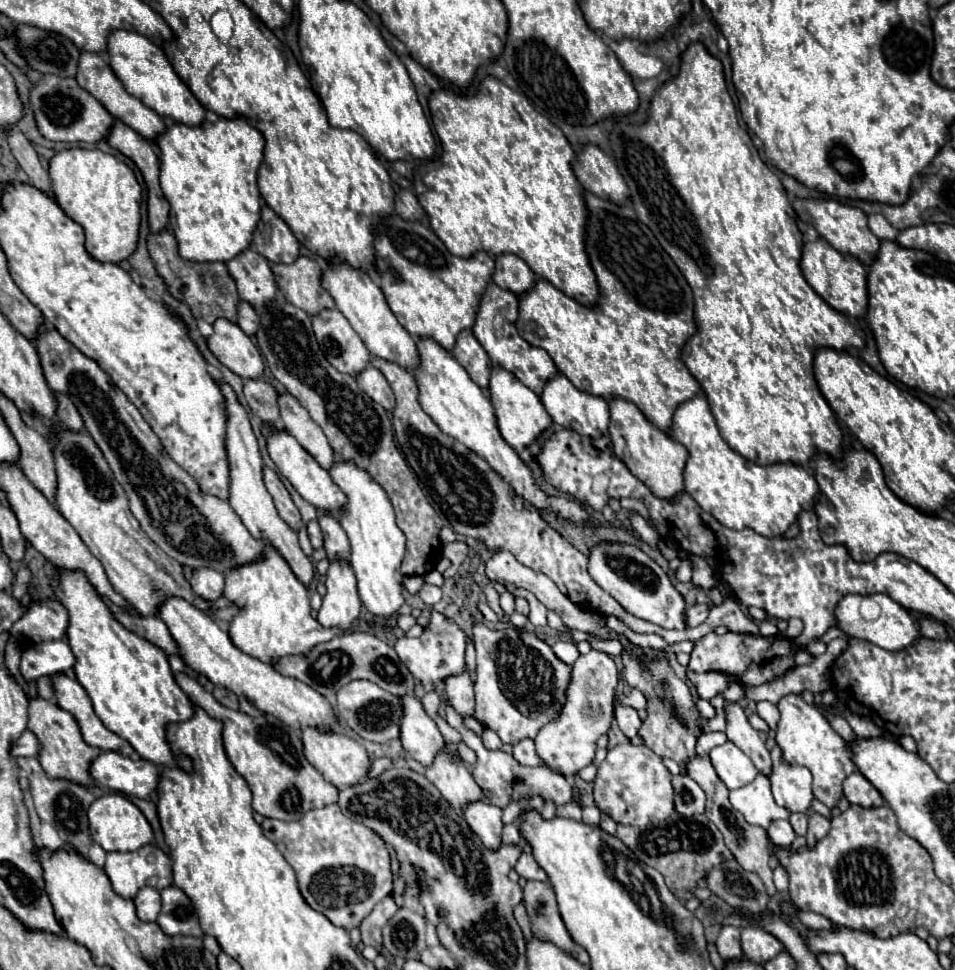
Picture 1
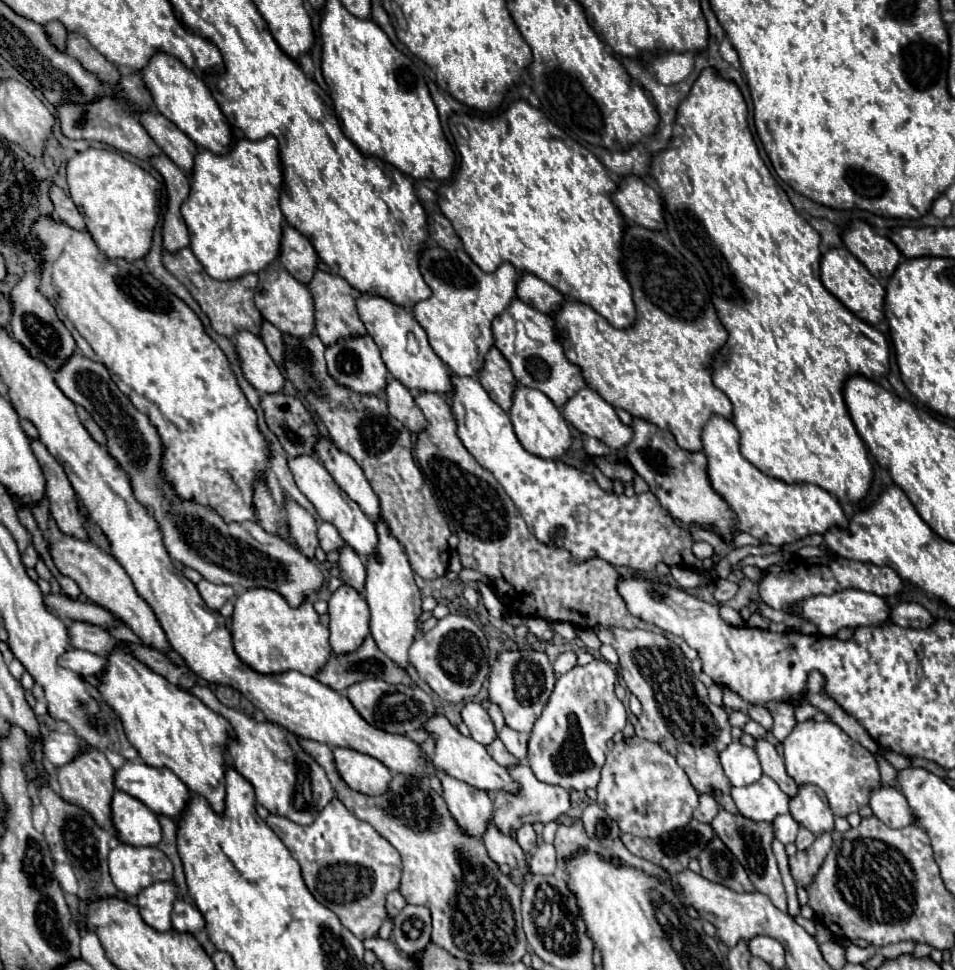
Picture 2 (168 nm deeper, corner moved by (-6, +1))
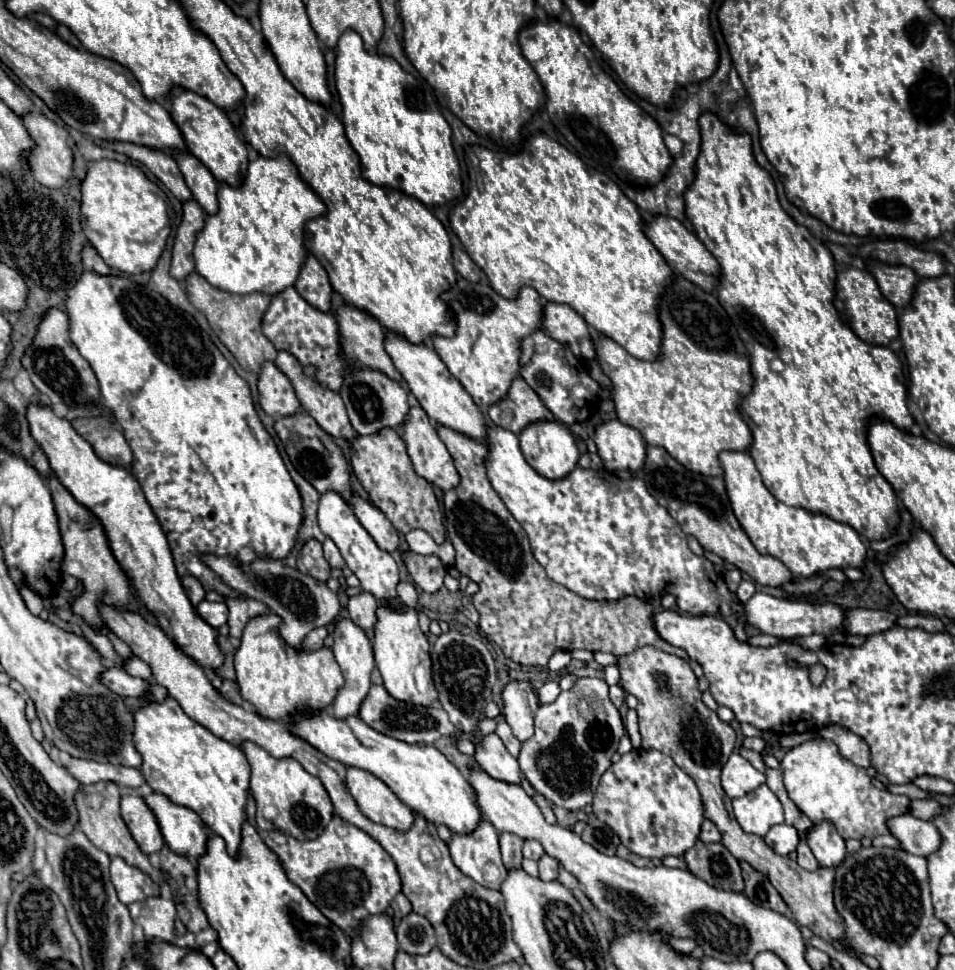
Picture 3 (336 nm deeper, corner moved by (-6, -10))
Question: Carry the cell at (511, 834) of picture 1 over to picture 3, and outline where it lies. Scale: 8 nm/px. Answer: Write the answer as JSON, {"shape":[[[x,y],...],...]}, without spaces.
{"shape":[[[525,840],[525,844],[523,844],[523,856],[525,858],[539,860],[543,854],[545,854],[545,850],[543,850],[543,846],[537,840]]]}

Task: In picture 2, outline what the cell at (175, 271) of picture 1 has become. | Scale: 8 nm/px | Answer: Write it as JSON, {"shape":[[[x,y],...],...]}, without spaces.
{"shape":[[[189,247],[181,249],[175,255],[165,253],[163,255],[163,263],[165,263],[167,271],[171,275],[175,275],[189,289],[189,293],[195,297],[195,301],[201,305],[201,309],[207,313],[207,317],[211,319],[213,329],[219,335],[225,335],[227,339],[233,339],[239,331],[251,331],[253,335],[261,333],[263,317],[261,317],[259,309],[253,303],[255,287],[259,283],[259,279],[257,279],[255,273],[243,275],[241,279],[235,279],[235,281],[215,281],[215,279],[211,279],[205,273],[205,269],[201,267],[201,263],[197,261],[197,257],[193,255],[193,251]]]}

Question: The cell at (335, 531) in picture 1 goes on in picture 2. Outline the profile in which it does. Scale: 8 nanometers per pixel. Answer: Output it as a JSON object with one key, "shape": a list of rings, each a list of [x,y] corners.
{"shape":[[[343,547],[343,549],[339,549],[339,551],[341,551],[341,557],[339,557],[341,579],[343,579],[349,587],[353,587],[353,589],[357,589],[357,591],[361,593],[363,587],[365,587],[365,577],[367,577],[367,573],[365,573],[365,563],[361,561],[361,557],[359,557],[351,547]]]}

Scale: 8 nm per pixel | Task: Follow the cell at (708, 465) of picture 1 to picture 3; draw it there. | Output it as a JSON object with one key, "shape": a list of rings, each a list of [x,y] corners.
{"shape":[[[723,450],[719,452],[719,462],[723,468],[725,490],[741,528],[761,554],[781,560],[791,570],[795,580],[805,580],[813,576],[815,570],[863,566],[867,546],[859,540],[859,534],[849,524],[835,522],[819,512],[813,514],[805,508],[791,508],[779,502],[761,482],[761,476],[747,452]]]}

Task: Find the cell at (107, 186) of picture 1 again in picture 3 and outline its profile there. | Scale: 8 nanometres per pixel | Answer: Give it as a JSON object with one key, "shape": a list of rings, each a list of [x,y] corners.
{"shape":[[[93,162],[81,182],[81,224],[87,240],[111,270],[125,274],[149,272],[155,268],[169,236],[165,192],[133,164]]]}

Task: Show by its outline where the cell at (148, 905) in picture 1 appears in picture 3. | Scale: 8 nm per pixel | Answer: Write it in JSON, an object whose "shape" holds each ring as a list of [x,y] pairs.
{"shape":[[[159,896],[159,898],[147,898],[143,902],[133,902],[129,906],[129,912],[133,922],[143,928],[147,940],[163,940],[182,948],[200,949],[193,933],[186,933],[183,936],[175,934],[173,922],[177,914],[175,914],[175,902],[171,898]]]}

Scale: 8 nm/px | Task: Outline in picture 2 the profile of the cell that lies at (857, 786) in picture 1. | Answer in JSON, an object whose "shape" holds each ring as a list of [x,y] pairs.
{"shape":[[[881,787],[871,795],[869,801],[877,819],[881,819],[887,827],[901,829],[911,823],[917,823],[915,813],[911,811],[905,795],[893,787]]]}

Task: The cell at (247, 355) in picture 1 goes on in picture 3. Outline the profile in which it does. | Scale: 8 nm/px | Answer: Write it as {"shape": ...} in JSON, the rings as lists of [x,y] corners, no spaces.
{"shape":[[[263,362],[257,390],[259,404],[269,416],[291,416],[301,408],[289,378],[273,362]]]}

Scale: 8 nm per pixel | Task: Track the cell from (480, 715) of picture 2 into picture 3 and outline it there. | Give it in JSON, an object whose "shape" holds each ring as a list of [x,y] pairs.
{"shape":[[[495,732],[483,738],[483,748],[475,748],[475,760],[489,776],[497,780],[511,782],[511,784],[521,782],[523,774],[519,770],[517,758],[513,758],[507,752],[507,748],[499,740],[499,736],[495,736]]]}

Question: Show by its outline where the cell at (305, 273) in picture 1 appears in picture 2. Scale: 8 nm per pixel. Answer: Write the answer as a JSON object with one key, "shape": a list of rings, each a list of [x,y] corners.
{"shape":[[[315,271],[313,281],[309,283],[309,289],[315,299],[315,319],[317,319],[317,335],[323,341],[325,347],[335,345],[341,339],[351,339],[351,337],[365,337],[367,329],[363,321],[359,319],[355,299],[357,291],[339,275],[331,275],[325,271]]]}

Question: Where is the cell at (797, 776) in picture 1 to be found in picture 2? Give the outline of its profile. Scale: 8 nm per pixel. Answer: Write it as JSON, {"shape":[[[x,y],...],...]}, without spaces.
{"shape":[[[803,785],[799,793],[791,799],[791,817],[813,835],[833,833],[835,817],[827,805],[827,797],[819,787]]]}

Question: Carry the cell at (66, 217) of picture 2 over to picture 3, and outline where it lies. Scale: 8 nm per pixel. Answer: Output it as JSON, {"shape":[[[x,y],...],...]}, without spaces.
{"shape":[[[89,242],[83,246],[83,266],[99,274],[111,274],[111,268],[103,262],[103,258],[97,254],[97,250]]]}

